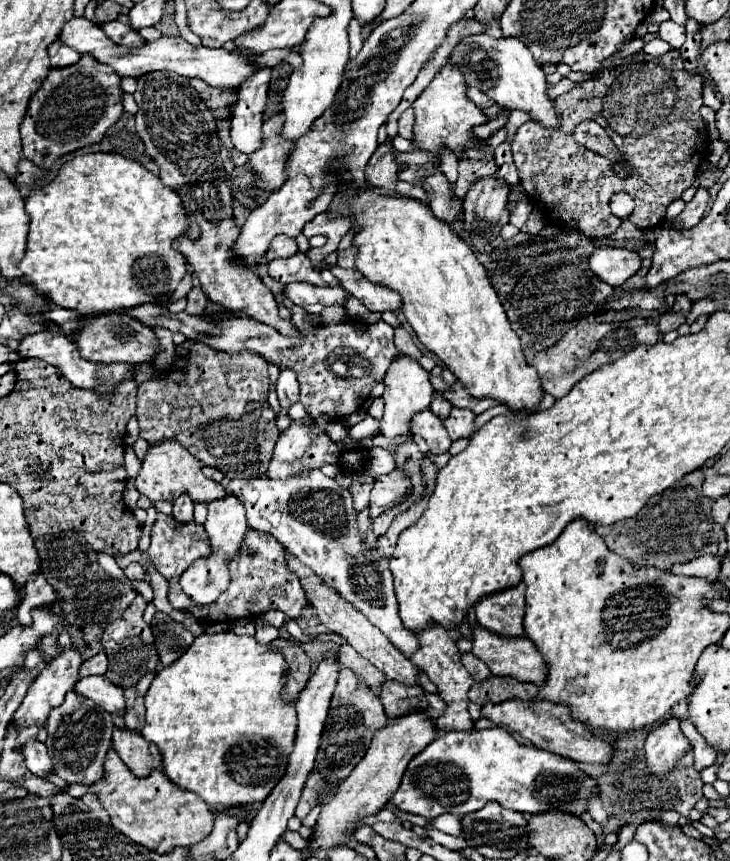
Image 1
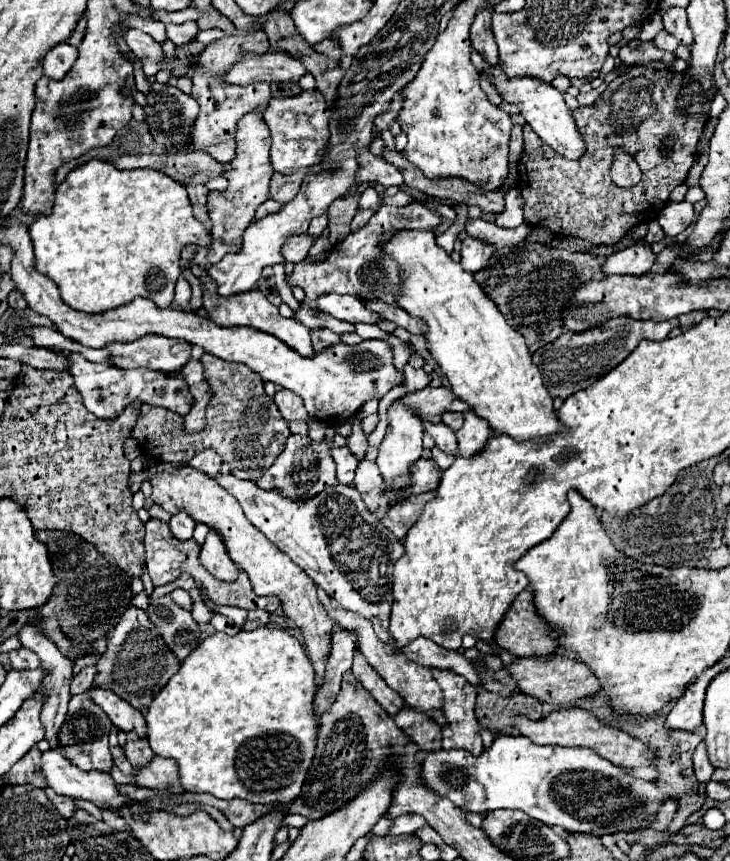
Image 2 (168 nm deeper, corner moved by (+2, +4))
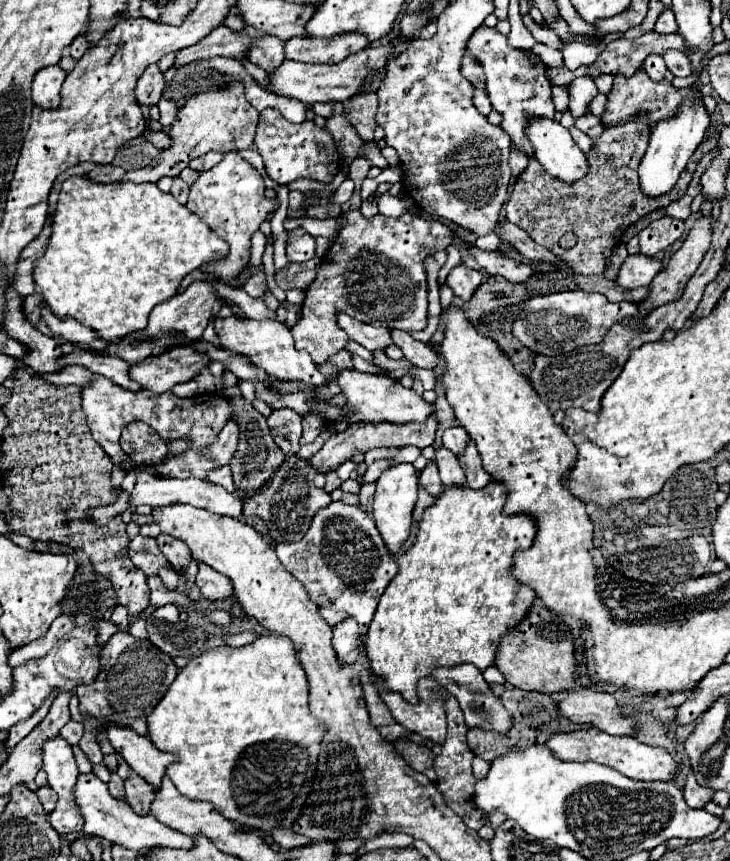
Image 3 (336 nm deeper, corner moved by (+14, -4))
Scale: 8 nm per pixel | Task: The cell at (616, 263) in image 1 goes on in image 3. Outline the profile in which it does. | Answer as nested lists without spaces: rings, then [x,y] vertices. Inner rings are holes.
[[[629,255],[623,261],[615,281],[625,289],[637,289],[641,285],[649,285],[661,267],[663,267],[661,261],[657,261],[653,257]]]

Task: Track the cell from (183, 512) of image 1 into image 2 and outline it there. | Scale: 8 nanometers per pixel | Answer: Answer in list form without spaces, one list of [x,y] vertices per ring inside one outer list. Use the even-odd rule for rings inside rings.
[[[179,511],[177,515],[171,517],[171,523],[169,523],[169,529],[173,533],[173,537],[181,539],[181,541],[187,541],[193,537],[193,529],[195,529],[195,521],[185,513],[185,511]]]

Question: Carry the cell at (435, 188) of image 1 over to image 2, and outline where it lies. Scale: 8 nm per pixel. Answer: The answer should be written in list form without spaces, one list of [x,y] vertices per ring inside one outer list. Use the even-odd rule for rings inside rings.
[[[475,219],[475,221],[467,221],[465,231],[473,239],[479,239],[479,241],[483,241],[487,245],[493,245],[495,249],[503,249],[503,247],[513,249],[513,247],[519,247],[525,241],[525,237],[531,231],[531,225],[521,223],[515,229],[501,229],[501,227],[493,225],[493,223],[485,223],[483,219]]]

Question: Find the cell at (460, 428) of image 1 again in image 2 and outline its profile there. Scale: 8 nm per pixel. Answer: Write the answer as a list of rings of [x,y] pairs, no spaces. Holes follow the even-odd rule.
[[[473,411],[465,413],[465,425],[455,433],[457,441],[459,441],[459,455],[461,457],[471,457],[477,455],[479,451],[483,451],[483,447],[489,441],[489,423],[485,419],[479,419]]]

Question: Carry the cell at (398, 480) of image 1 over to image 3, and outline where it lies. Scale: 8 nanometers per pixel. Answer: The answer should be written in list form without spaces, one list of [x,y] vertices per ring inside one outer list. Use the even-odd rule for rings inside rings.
[[[429,463],[421,473],[419,473],[419,483],[425,487],[427,493],[431,493],[433,497],[437,497],[443,491],[443,483],[437,475],[437,465]]]

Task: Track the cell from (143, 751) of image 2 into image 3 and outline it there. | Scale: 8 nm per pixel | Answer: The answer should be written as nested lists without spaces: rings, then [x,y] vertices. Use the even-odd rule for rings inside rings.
[[[129,771],[129,777],[125,779],[125,797],[139,815],[145,815],[149,813],[149,803],[153,801],[153,787],[135,771]]]

